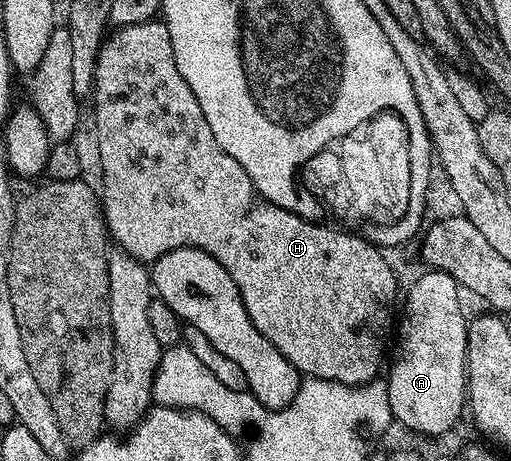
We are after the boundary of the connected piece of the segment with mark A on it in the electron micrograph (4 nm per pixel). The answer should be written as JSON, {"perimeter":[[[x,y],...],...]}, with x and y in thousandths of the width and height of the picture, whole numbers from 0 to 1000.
{"perimeter":[[[845,584],[828,590],[832,594],[820,599],[800,627],[789,688],[781,692],[781,757],[777,774],[769,787],[769,798],[761,805],[761,822],[757,820],[757,837],[761,842],[763,861],[763,892],[769,898],[769,909],[777,918],[785,915],[789,924],[802,926],[808,935],[818,935],[824,944],[871,944],[894,918],[894,907],[902,900],[914,883],[914,816],[912,816],[912,714],[916,709],[916,694],[902,679],[898,666],[898,649],[894,649],[894,631],[898,620],[881,594],[867,592],[865,588],[851,588]]]}

